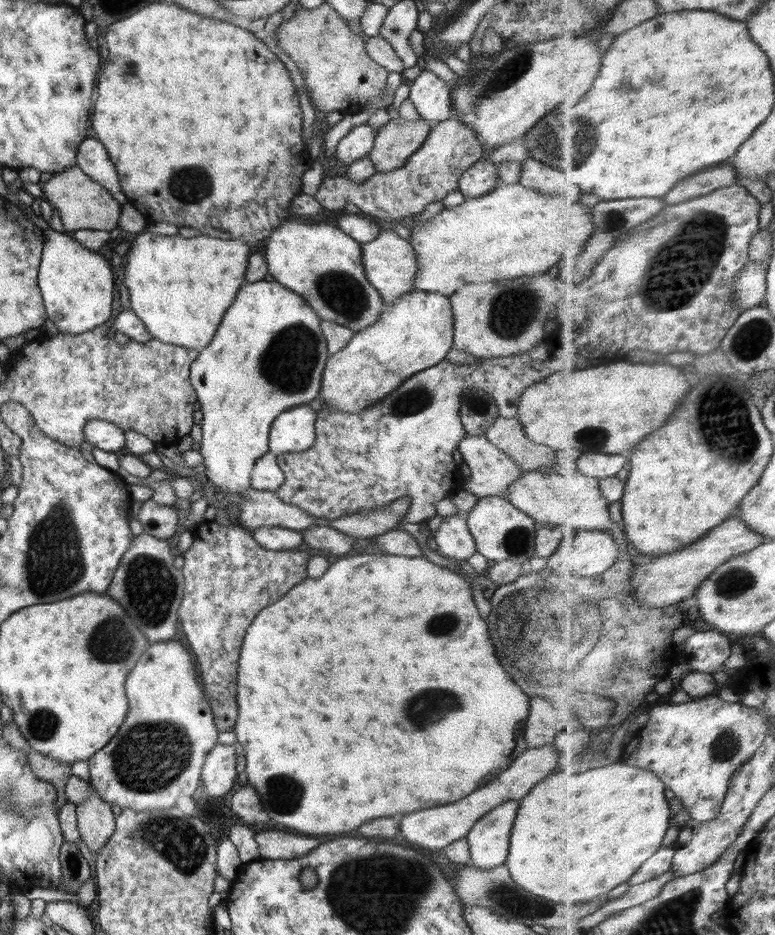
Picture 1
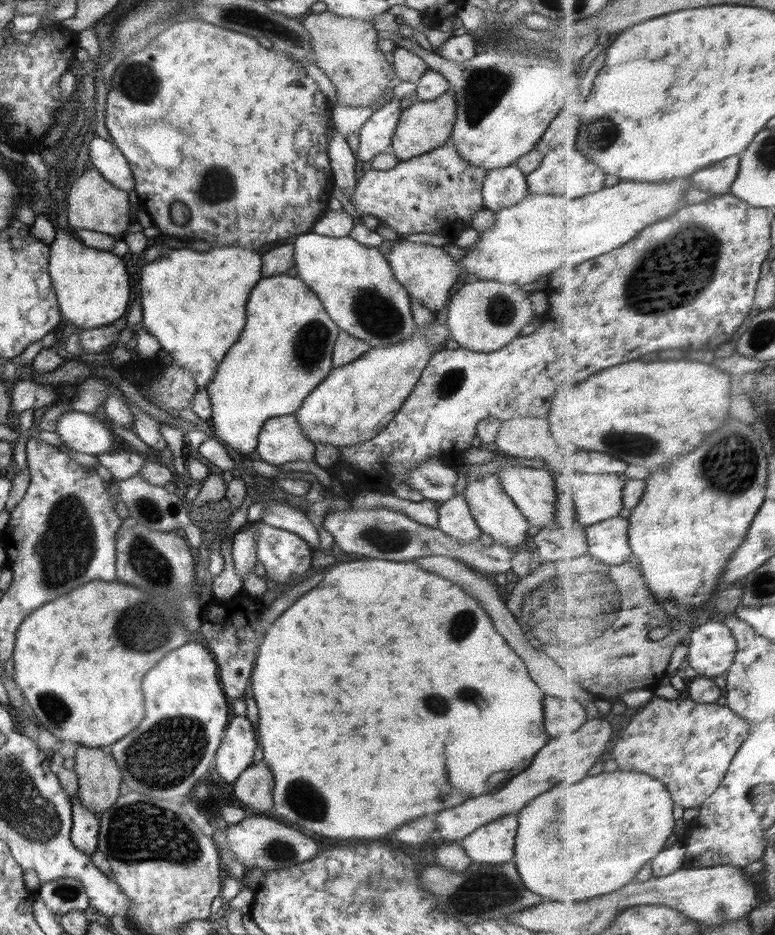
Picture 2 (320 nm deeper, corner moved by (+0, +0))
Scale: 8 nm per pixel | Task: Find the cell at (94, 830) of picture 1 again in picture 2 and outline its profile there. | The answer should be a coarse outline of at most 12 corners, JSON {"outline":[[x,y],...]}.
{"outline":[[78,745],[77,795],[96,816],[121,795],[120,769],[102,747]]}

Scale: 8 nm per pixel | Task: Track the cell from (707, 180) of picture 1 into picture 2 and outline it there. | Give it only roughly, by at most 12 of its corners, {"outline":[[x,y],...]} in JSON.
{"outline":[[741,155],[693,174],[693,186],[728,193],[739,177]]}

